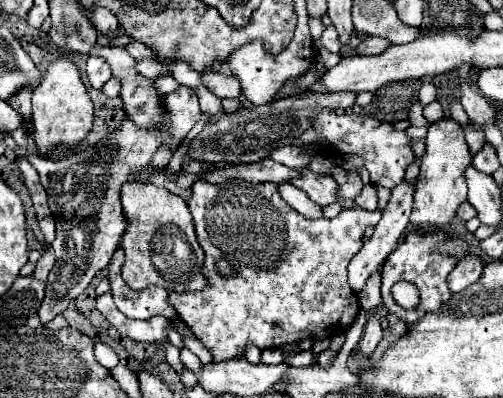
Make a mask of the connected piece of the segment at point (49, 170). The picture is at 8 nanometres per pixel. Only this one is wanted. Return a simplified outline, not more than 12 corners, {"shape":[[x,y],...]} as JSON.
{"shape":[[190,87],[168,125],[126,115],[58,159],[28,153],[56,221],[38,311],[64,313],[128,225],[122,185],[150,183],[200,119]]}

